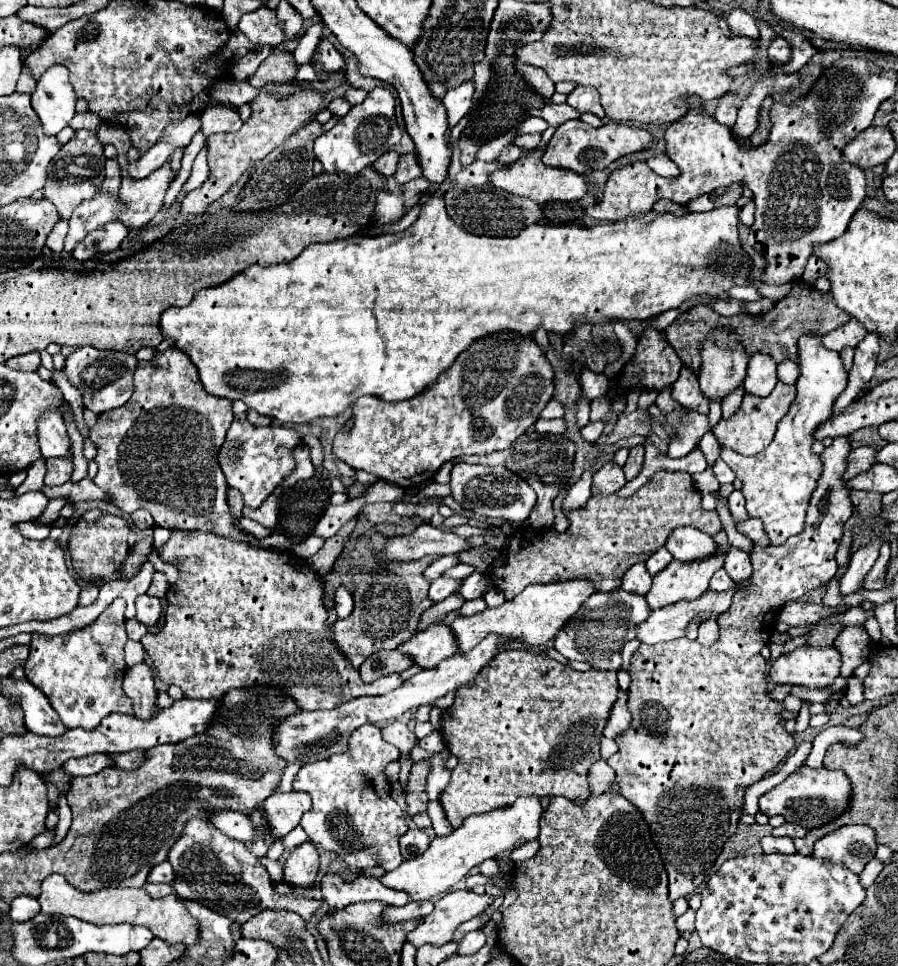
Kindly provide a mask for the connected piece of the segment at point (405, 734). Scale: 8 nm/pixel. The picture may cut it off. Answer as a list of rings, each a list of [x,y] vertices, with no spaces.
[[[393,721],[393,723],[387,723],[381,727],[381,733],[383,733],[383,739],[387,743],[393,743],[401,753],[409,753],[415,745],[415,733],[405,727],[405,723],[401,721]]]

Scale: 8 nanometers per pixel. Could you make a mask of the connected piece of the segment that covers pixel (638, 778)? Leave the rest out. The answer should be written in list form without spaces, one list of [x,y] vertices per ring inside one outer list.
[[[837,437],[833,445],[821,453],[823,473],[815,493],[811,495],[803,533],[789,537],[783,545],[771,545],[767,549],[759,545],[753,547],[751,563],[755,569],[751,575],[751,585],[739,587],[727,613],[717,619],[717,643],[703,647],[687,637],[655,645],[643,643],[631,657],[629,675],[633,681],[629,687],[629,711],[633,715],[633,723],[615,739],[619,751],[611,755],[607,763],[617,773],[613,791],[619,791],[625,799],[629,799],[651,827],[653,841],[659,847],[665,871],[669,875],[671,901],[701,889],[711,875],[723,843],[737,829],[747,787],[761,781],[767,773],[781,765],[787,753],[795,747],[791,733],[783,729],[785,719],[779,715],[783,711],[783,703],[769,699],[767,661],[761,657],[761,647],[771,641],[775,631],[775,609],[799,599],[809,589],[825,585],[837,573],[835,551],[843,537],[843,525],[853,515],[849,489],[841,479],[849,451],[849,437]]]

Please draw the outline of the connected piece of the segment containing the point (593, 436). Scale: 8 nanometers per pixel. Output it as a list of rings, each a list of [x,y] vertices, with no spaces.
[[[602,421],[597,422],[589,422],[582,430],[581,435],[582,437],[589,441],[595,442],[602,434],[605,427],[605,423]]]

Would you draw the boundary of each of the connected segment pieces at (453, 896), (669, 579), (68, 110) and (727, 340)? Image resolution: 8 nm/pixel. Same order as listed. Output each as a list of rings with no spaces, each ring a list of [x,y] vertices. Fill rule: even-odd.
[[[461,889],[443,895],[435,901],[435,909],[423,917],[423,921],[407,935],[407,941],[415,947],[421,945],[443,945],[453,939],[455,929],[483,913],[491,905],[489,895],[477,895],[473,891]]]
[[[725,549],[703,561],[693,561],[693,563],[671,561],[661,573],[653,577],[653,587],[645,595],[651,611],[683,599],[693,601],[701,597],[709,587],[711,575],[723,567],[723,559],[725,559]]]
[[[63,65],[47,69],[31,95],[31,105],[41,119],[43,131],[53,136],[69,125],[75,115],[75,101],[77,97],[69,83],[69,71],[63,69]]]
[[[727,329],[713,331],[715,343],[703,343],[699,387],[709,401],[723,401],[745,379],[747,353],[735,335]]]

